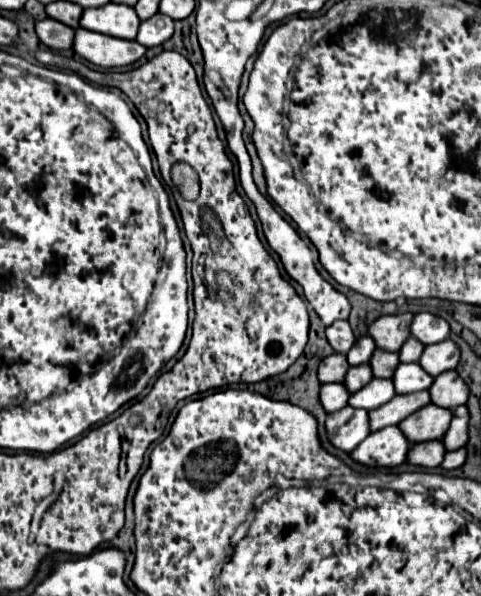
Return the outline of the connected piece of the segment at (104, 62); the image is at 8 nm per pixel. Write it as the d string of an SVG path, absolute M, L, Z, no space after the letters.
M85 28L75 30L73 50L87 62L101 68L121 68L137 62L145 54L145 48L135 40L111 38Z

